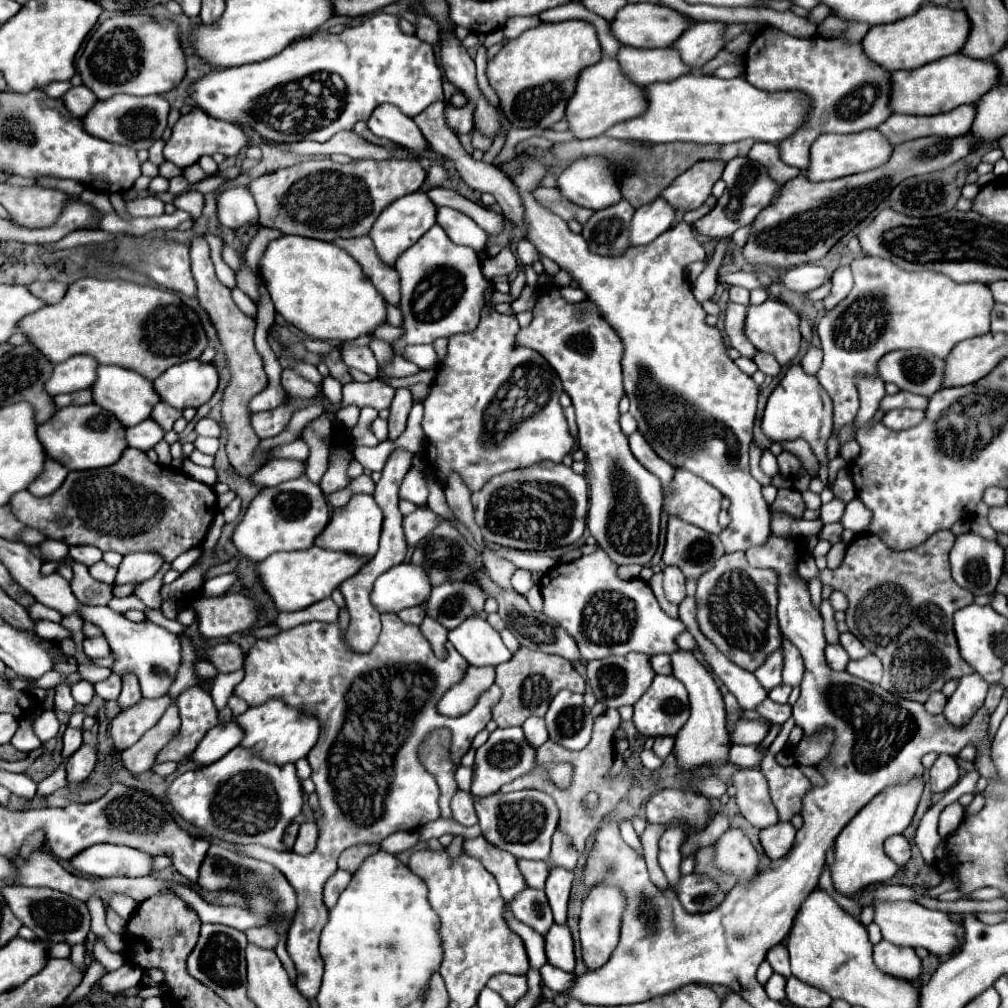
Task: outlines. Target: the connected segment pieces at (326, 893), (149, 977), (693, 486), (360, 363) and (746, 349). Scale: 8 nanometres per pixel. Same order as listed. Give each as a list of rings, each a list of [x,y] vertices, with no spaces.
[[[341,868],[327,880],[325,890],[323,890],[323,900],[327,902],[327,908],[333,908],[337,904],[337,898],[347,888],[349,880],[351,880],[351,872],[341,870]]]
[[[147,968],[145,974],[143,974],[143,984],[145,986],[155,986],[155,984],[161,984],[163,982],[163,972],[159,968]]]
[[[677,470],[671,492],[667,494],[665,490],[663,506],[669,514],[675,512],[683,520],[703,528],[705,532],[719,536],[723,530],[717,522],[721,498],[723,496],[715,486],[707,484],[705,480],[687,470]]]
[[[343,346],[341,348],[341,354],[343,354],[343,362],[349,366],[349,368],[357,368],[365,374],[369,374],[371,378],[377,378],[379,374],[379,364],[373,356],[373,352],[369,348],[357,348],[357,346]]]
[[[727,304],[727,314],[725,314],[725,334],[729,338],[729,344],[741,352],[741,356],[751,358],[755,354],[755,346],[747,340],[745,336],[745,318],[747,318],[747,308],[739,304]]]

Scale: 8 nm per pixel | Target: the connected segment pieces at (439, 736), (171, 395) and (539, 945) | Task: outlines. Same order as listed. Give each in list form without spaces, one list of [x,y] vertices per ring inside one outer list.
[[[437,728],[429,732],[417,752],[421,764],[435,776],[441,788],[441,816],[449,818],[449,802],[459,790],[455,780],[455,770],[459,768],[459,764],[451,760],[451,732],[447,728]]]
[[[189,360],[163,372],[163,376],[153,382],[153,386],[161,402],[183,410],[189,406],[199,408],[205,404],[213,396],[217,382],[219,376],[213,364]]]
[[[507,912],[507,922],[511,924],[511,928],[521,936],[523,944],[525,944],[525,950],[529,954],[529,962],[531,962],[531,968],[535,970],[541,970],[541,966],[547,962],[547,956],[545,956],[545,938],[541,934],[537,934],[535,930],[529,930],[525,924],[521,924],[519,920],[513,918],[511,912]]]

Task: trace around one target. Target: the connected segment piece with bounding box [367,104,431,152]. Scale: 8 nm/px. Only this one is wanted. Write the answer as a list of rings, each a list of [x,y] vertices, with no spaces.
[[[389,104],[375,108],[375,112],[367,120],[367,128],[375,136],[389,138],[413,152],[425,152],[431,148],[431,144],[423,138],[415,122],[403,112],[399,112],[399,108],[389,106]]]

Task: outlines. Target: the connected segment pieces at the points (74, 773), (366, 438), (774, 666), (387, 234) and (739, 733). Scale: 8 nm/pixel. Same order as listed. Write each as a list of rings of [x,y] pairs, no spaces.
[[[83,744],[69,760],[65,762],[67,766],[67,778],[69,784],[79,784],[83,782],[95,768],[97,764],[97,744]]]
[[[373,408],[361,410],[359,422],[349,430],[349,440],[353,446],[375,446],[375,444],[379,444],[379,440],[371,432],[371,424],[375,418],[377,418],[377,410],[373,410]]]
[[[783,648],[771,652],[767,660],[755,670],[757,680],[763,684],[763,688],[773,690],[781,684],[781,670],[783,670]]]
[[[413,192],[413,194],[397,198],[393,204],[389,204],[381,212],[381,216],[377,218],[377,222],[373,224],[373,228],[369,232],[369,238],[373,240],[381,260],[385,264],[393,266],[397,256],[401,252],[405,252],[411,244],[415,244],[435,224],[435,220],[437,220],[437,206],[429,200],[429,196],[425,192]]]
[[[739,720],[729,732],[731,744],[753,744],[751,740],[763,740],[767,726],[761,720]]]

